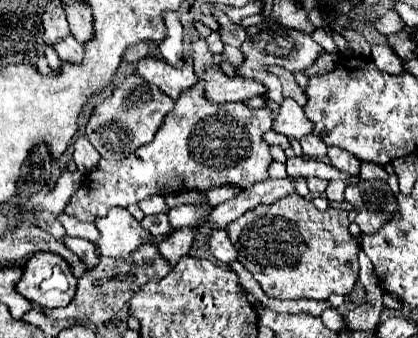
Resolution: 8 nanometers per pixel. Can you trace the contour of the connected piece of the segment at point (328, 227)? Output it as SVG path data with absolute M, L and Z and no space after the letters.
M292 193L270 205L258 205L226 227L238 261L274 299L326 301L330 293L348 295L358 279L358 243L348 233L348 211L318 211L312 201Z

